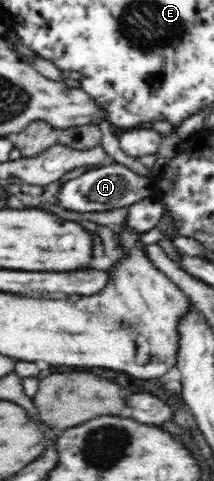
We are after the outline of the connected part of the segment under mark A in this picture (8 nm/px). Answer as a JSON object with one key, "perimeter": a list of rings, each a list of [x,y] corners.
{"perimeter":[[[121,163],[89,169],[77,178],[62,182],[58,190],[58,202],[61,208],[74,212],[104,212],[112,208],[129,207],[146,198],[155,196],[151,188],[153,179],[138,175]]]}

